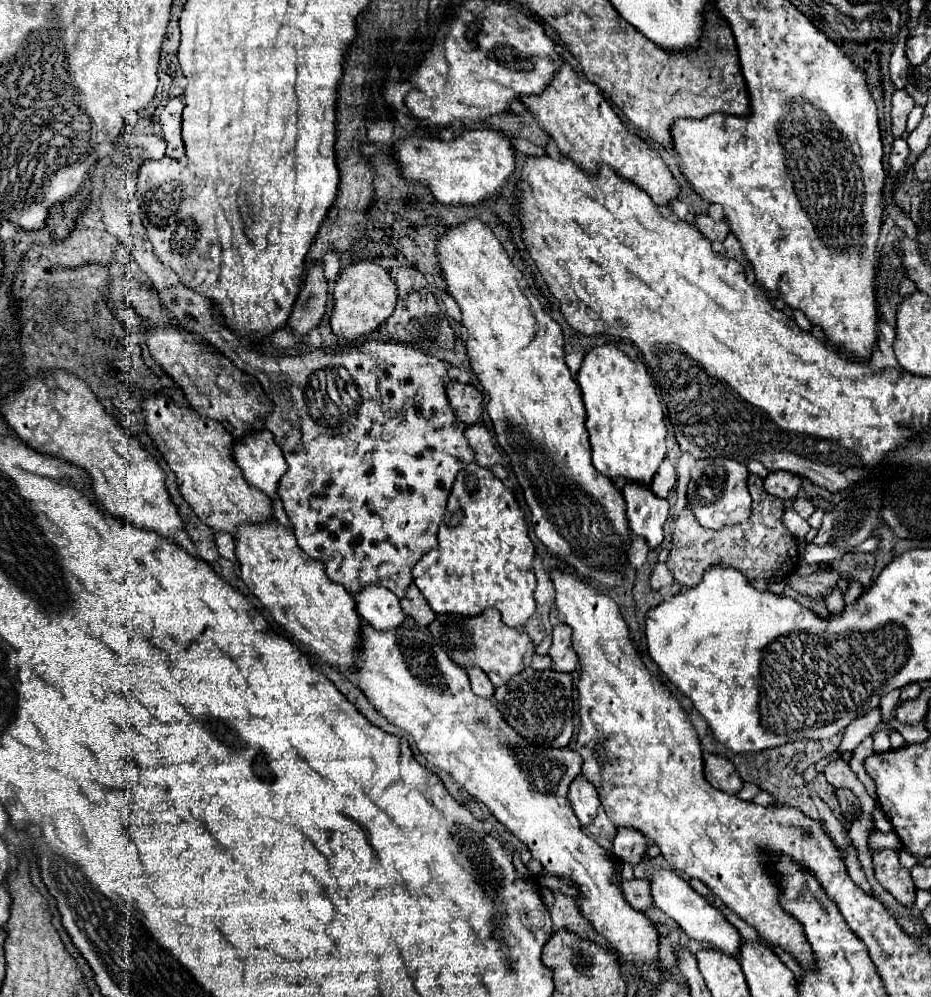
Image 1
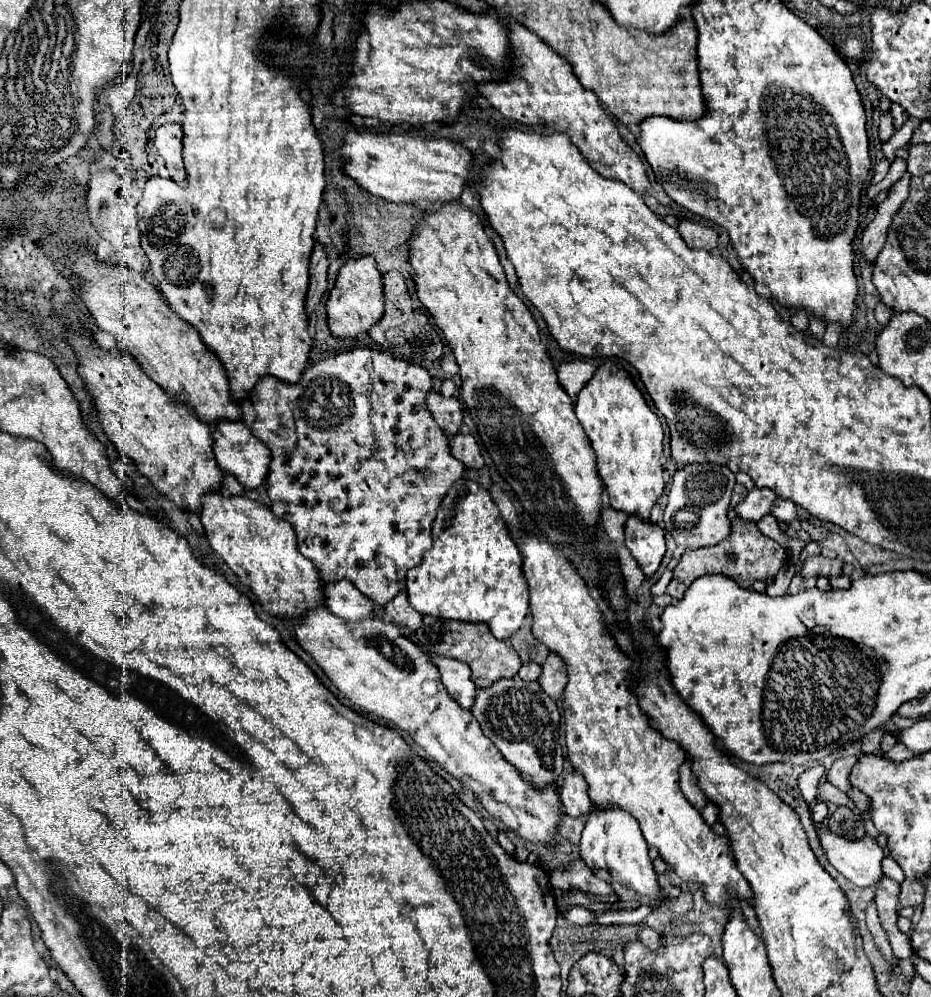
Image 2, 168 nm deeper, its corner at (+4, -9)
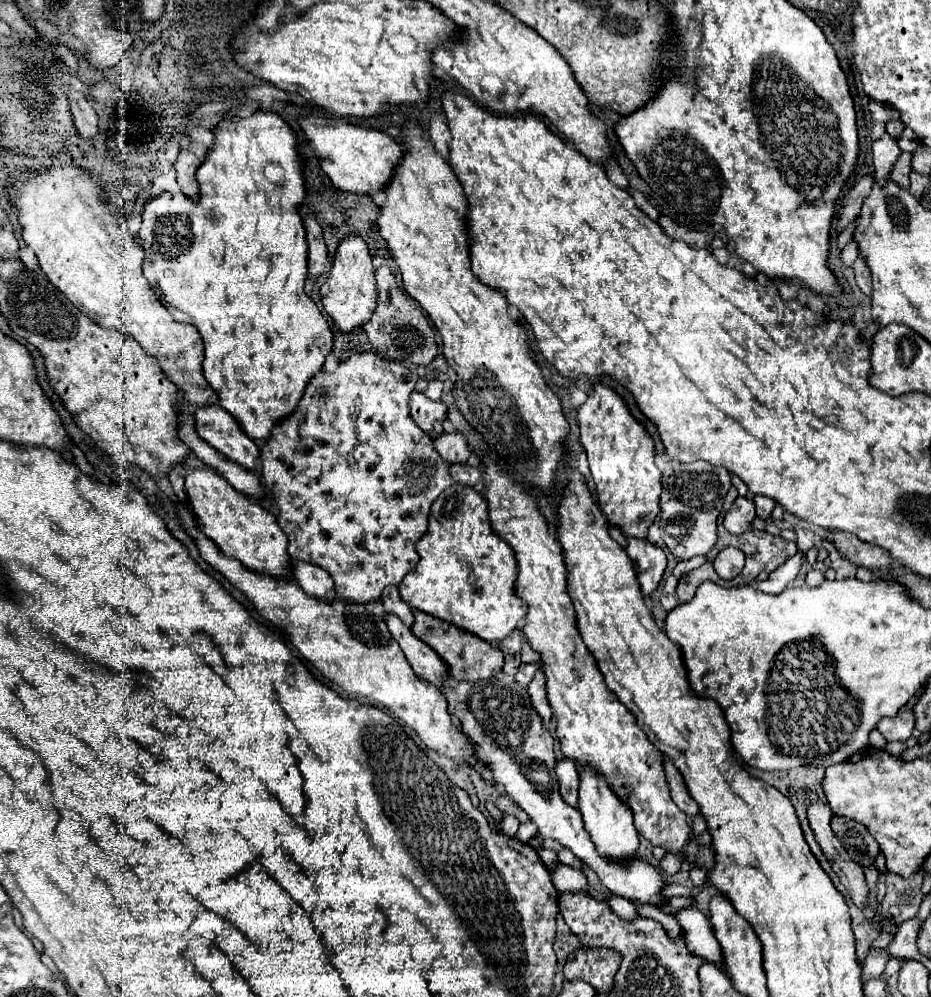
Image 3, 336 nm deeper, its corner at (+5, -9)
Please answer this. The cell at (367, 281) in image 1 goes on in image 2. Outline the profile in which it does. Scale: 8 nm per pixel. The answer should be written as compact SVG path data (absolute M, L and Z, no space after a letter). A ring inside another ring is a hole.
M371 255L349 259L339 269L335 287L331 289L325 307L329 317L329 329L335 337L341 337L341 339L357 337L359 333L369 331L379 321L379 317L383 315L383 281L375 265L375 259Z

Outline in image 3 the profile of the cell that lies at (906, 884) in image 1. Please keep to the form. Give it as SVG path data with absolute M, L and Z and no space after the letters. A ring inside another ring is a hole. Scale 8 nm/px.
M872 949L866 957L866 961L862 963L862 979L866 981L876 975L882 975L888 959L890 959L890 955L886 949Z

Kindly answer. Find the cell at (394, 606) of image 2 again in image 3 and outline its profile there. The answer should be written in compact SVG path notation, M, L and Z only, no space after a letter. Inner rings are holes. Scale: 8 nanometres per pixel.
M388 585L388 589L384 589L384 593L382 593L382 605L384 605L386 613L394 613L396 617L402 619L402 623L406 627L412 627L412 623L414 623L412 609L402 601L396 585Z

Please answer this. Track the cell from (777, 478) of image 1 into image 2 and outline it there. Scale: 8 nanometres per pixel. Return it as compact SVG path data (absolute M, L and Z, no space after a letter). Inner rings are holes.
M751 489L747 497L735 507L735 515L743 521L759 521L763 515L769 513L771 503L777 499L777 495L769 489Z

